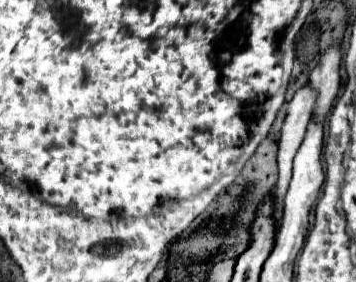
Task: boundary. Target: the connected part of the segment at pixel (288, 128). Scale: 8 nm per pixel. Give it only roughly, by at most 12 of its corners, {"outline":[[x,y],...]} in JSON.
{"outline":[[304,83],[286,105],[278,143],[280,177],[276,229],[292,177],[292,159],[304,139],[314,91]]}

